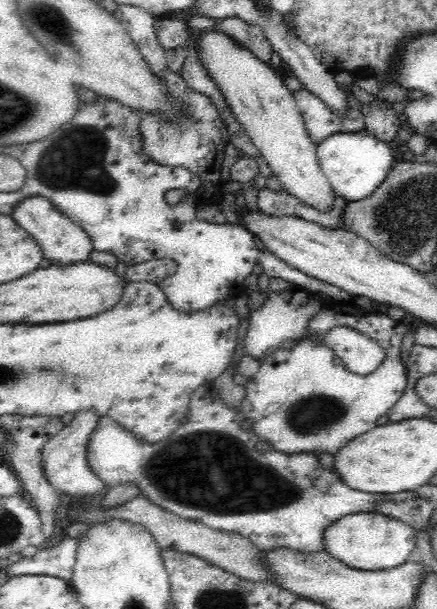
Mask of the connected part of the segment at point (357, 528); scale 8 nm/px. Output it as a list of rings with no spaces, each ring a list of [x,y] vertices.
[[[378,512],[348,514],[330,524],[322,534],[324,551],[358,570],[386,570],[400,566],[416,548],[416,531],[397,520]]]

